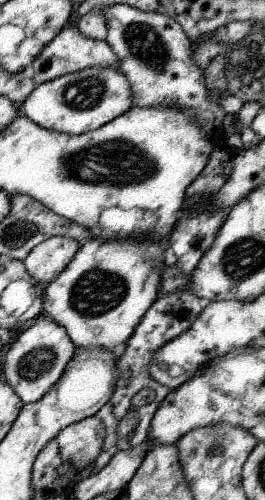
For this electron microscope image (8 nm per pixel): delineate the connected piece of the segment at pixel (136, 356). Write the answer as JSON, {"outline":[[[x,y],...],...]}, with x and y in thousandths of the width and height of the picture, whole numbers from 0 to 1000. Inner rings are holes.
{"outline":[[[660,582],[660,586],[638,586],[638,590],[600,590],[600,598],[592,598],[585,610],[570,614],[570,622],[555,622],[555,630],[547,630],[540,642],[525,646],[509,670],[494,670],[494,682],[487,682],[487,686],[464,694],[464,702],[449,706],[449,718],[442,718],[449,766],[434,766],[434,790],[419,790],[419,806],[404,806],[404,814],[389,814],[389,818],[374,818],[374,822],[358,826],[358,834],[389,842],[389,854],[396,854],[396,862],[404,862],[404,878],[396,878],[396,886],[389,886],[389,906],[381,906],[374,918],[358,918],[358,926],[351,926],[343,950],[374,946],[374,942],[411,926],[411,918],[442,906],[442,894],[434,894],[442,870],[434,870],[434,866],[442,866],[449,834],[494,822],[494,794],[502,794],[517,782],[555,778],[562,762],[577,762],[577,758],[562,754],[562,722],[570,722],[577,706],[600,702],[600,694],[615,694],[630,682],[645,682],[645,678],[660,678],[668,670],[683,670],[691,662],[706,662],[706,658],[728,650],[728,642],[743,638],[743,630],[758,630],[766,614],[781,614],[781,610],[789,610],[789,606],[781,606],[774,598],[758,602],[751,594],[736,594],[736,590],[721,590],[721,586],[675,586],[675,582]]]}

